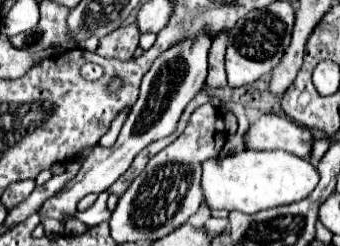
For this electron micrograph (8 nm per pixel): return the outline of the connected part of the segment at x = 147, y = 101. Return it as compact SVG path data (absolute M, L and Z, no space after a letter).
M200 32L198 36L182 40L182 44L174 44L172 48L162 52L162 56L158 56L158 60L154 60L152 68L148 70L148 74L142 80L140 96L138 96L128 120L124 122L116 144L110 148L96 146L94 152L84 160L76 178L72 178L58 194L54 194L52 198L48 198L42 204L42 208L40 208L42 216L50 216L60 222L74 218L76 204L80 198L84 198L90 192L108 190L128 170L128 166L132 164L132 160L136 158L136 154L142 148L146 148L150 142L154 142L158 138L170 136L176 130L182 110L204 86L206 72L208 72L210 44L212 44L212 36L208 32Z

